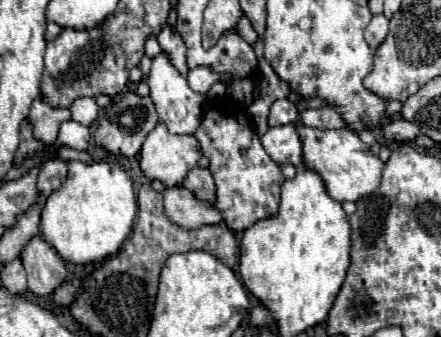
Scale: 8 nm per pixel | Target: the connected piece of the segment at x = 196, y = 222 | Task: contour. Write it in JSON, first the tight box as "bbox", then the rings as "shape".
{"bbox":[163,186,221,228],"shape":[[[183,186],[163,190],[163,208],[165,216],[181,228],[201,228],[221,222],[221,214],[213,204],[193,198]]]}

